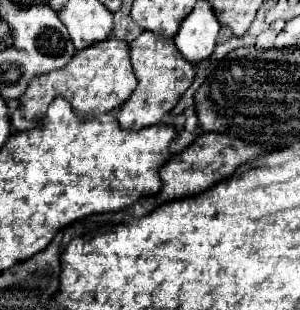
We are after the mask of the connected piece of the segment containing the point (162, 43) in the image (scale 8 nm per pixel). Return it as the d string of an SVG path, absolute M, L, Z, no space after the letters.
M143 32L129 44L129 50L131 50L131 64L139 84L135 92L129 96L129 100L115 112L115 116L123 130L141 130L145 126L159 124L175 108L183 92L191 86L195 78L195 68L181 58L173 40L159 38L153 32Z

